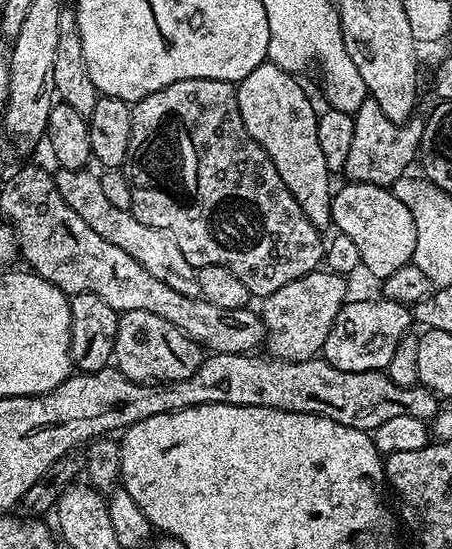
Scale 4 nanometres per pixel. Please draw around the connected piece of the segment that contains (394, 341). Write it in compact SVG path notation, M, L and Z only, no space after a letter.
M349 300L338 311L330 335L322 350L323 360L342 371L384 371L401 339L409 336L413 328L412 310L397 301L355 301Z

